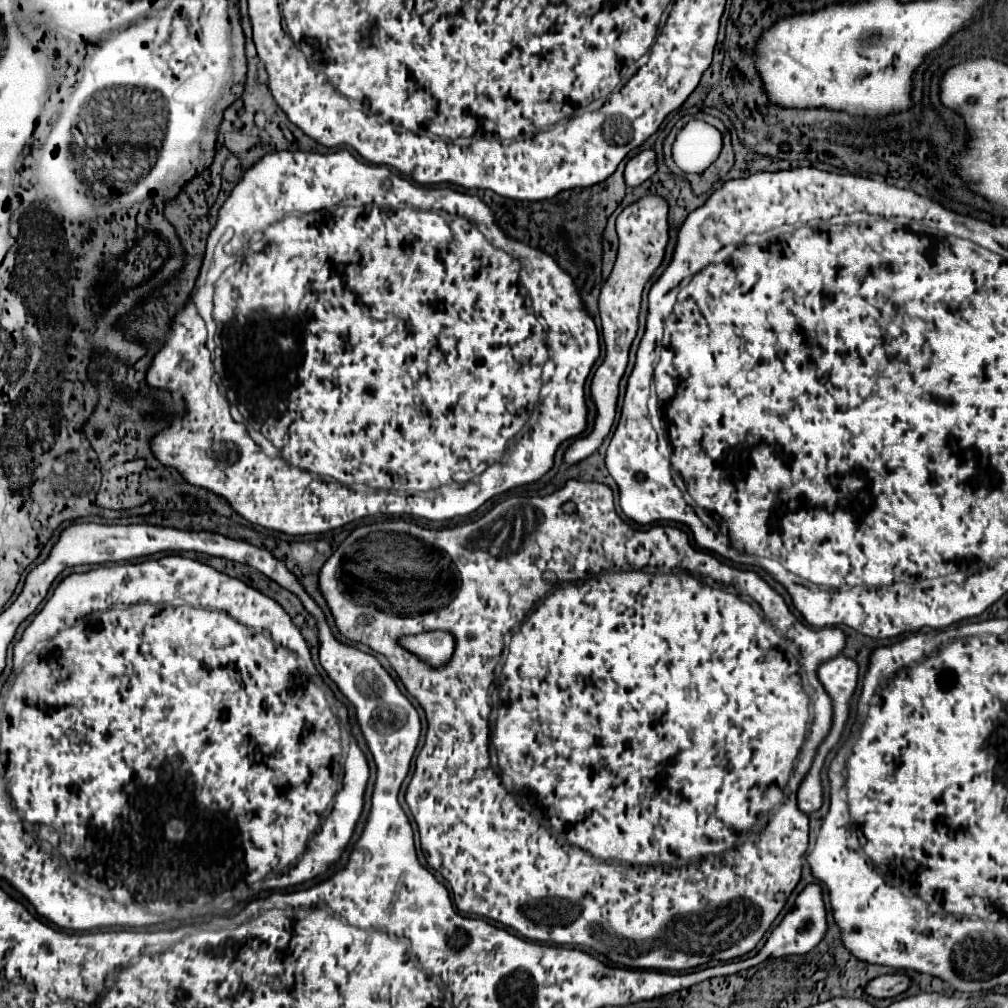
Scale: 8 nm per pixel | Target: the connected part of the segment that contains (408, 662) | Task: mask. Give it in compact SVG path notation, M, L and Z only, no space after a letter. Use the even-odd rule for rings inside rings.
M568 480L568 482L566 482L566 486L564 486L564 488L560 488L560 490L556 490L556 492L554 492L554 494L548 494L548 496L512 496L512 498L508 498L508 500L504 500L504 502L500 502L500 504L496 504L496 506L494 506L494 510L490 510L490 512L488 512L488 514L484 514L484 516L482 516L482 518L480 518L480 520L476 520L476 522L470 522L470 524L464 524L464 526L456 526L456 528L448 528L448 530L422 530L422 528L420 528L420 526L416 526L416 524L412 524L412 522L406 522L406 520L384 520L384 522L374 522L374 524L368 524L368 526L360 526L360 528L356 528L356 530L354 530L354 532L350 532L350 536L348 536L348 538L346 538L346 540L344 540L344 542L342 542L342 544L340 544L340 546L338 546L338 550L336 550L336 552L334 552L334 554L332 554L332 556L330 556L330 558L328 558L328 562L326 562L326 564L324 564L324 566L322 566L322 570L320 570L320 588L322 588L322 592L324 592L324 596L326 596L326 602L328 602L328 606L330 606L330 610L332 610L332 614L334 614L334 618L336 618L336 624L338 624L338 630L340 630L340 632L342 632L342 634L344 634L344 636L346 636L346 638L350 638L350 640L356 640L356 642L362 642L362 644L366 644L366 646L370 646L370 648L372 648L372 650L376 650L376 652L380 652L380 654L384 654L384 656L386 656L386 658L388 658L388 660L390 660L390 664L392 664L392 668L394 668L394 670L396 670L396 674L398 674L398 676L400 676L400 680L402 680L402 682L404 682L404 686L406 686L406 688L408 688L408 692L410 692L410 694L412 694L412 696L414 696L414 698L416 698L416 700L418 700L418 702L420 702L420 706L422 706L422 708L424 708L424 712L426 712L426 718L428 718L428 732L426 732L426 744L424 744L424 748L422 748L422 750L420 750L420 754L418 754L418 758L416 758L416 770L414 770L414 776L412 776L412 780L410 780L410 784L408 784L408 790L406 790L406 802L408 802L408 806L410 806L410 812L412 812L412 816L414 816L414 820L416 820L416 824L418 824L418 832L420 832L420 842L422 842L422 852L424 852L424 856L426 856L426 862L428 862L428 866L430 866L430 868L434 868L434 870L438 870L438 872L440 872L440 874L442 874L442 876L444 876L444 878L446 878L446 880L448 880L448 884L450 884L450 888L452 888L452 892L454 892L454 898L456 898L456 906L458 906L458 910L460 910L460 912L466 912L466 914L470 914L470 912L474 912L474 914L478 914L478 916L484 916L484 918L490 918L490 920L496 920L496 922L500 922L500 924L504 924L504 926L508 926L508 928L514 928L514 930L516 930L516 932L520 932L520 934L522 934L522 936L524 936L524 938L528 938L528 940L536 940L536 942L554 942L554 944L574 944L574 946L584 946L584 948L590 948L590 950L594 950L594 952L598 952L598 954L602 954L602 956L606 956L606 958L608 958L608 960L610 960L610 962L616 962L616 964L624 964L624 966L628 966L628 968L648 968L648 970L676 970L676 972L678 972L678 970L690 970L690 968L696 968L696 966L702 966L702 964L708 964L708 962L726 962L726 960L732 960L732 958L740 958L740 956L744 956L744 954L748 954L748 952L750 952L750 950L754 950L754 948L756 948L756 944L758 944L758 942L760 942L760 938L762 938L762 936L764 936L764 934L766 934L766 930L768 930L768 928L770 928L770 926L772 926L772 922L774 922L774 920L776 920L776 916L778 916L778 914L780 914L780 910L782 910L782 908L784 908L784 904L786 904L786 898L788 898L788 896L790 896L790 892L792 892L792 890L794 890L794 886L796 886L796 884L798 884L798 880L800 880L800 874L802 874L802 856L804 856L804 852L806 852L806 848L808 848L808 814L804 814L804 812L800 812L800 808L798 808L798 802L796 802L796 792L798 792L798 788L800 788L800 782L802 782L802 780L804 780L804 776L806 776L806 774L808 774L808 770L810 770L810 767L811 767L811 765L812 765L812 762L813 762L813 759L814 759L814 756L816 756L816 752L818 752L818 746L820 746L820 744L822 744L822 740L824 740L824 738L826 738L826 736L828 736L828 732L830 732L830 728L832 728L832 710L830 710L830 706L832 706L832 704L830 704L830 698L828 698L828 692L826 692L826 690L824 690L824 686L822 686L822 682L820 682L820 680L818 680L818 672L816 672L816 670L818 670L818 666L820 666L820 664L824 664L824 662L828 662L828 660L832 660L832 658L836 658L836 656L838 656L838 654L842 654L842 650L844 650L844 646L846 646L846 634L844 634L844 632L842 632L842 630L840 630L840 628L822 628L822 630L812 630L812 628L810 628L810 626L806 626L806 624L802 624L802 622L800 622L800 620L798 620L798 618L796 618L796 616L794 616L794 614L792 614L792 612L790 612L790 608L788 608L788 604L786 604L786 600L784 600L784 598L782 598L782 596L780 596L780 594L778 594L778 592L776 592L776 590L774 590L774 588L772 588L772 586L770 586L770 584L768 584L768 582L766 582L766 580L762 580L762 578L760 578L760 576L758 576L758 574L756 574L756 572L752 572L752 570L738 570L738 568L734 568L734 566L728 566L728 564L722 564L722 562L720 562L720 560L718 560L718 558L716 558L716 556L712 556L712 554L710 554L710 552L702 552L702 550L700 550L700 552L698 552L698 550L696 550L696 548L692 548L692 546L690 546L690 542L688 542L688 538L686 538L686 532L684 532L684 530L680 530L680 528L674 528L674 526L652 526L652 528L648 528L648 530L636 530L636 528L632 528L632 526L630 526L630 524L626 524L626 522L624 522L624 520L622 520L622 518L620 518L620 516L618 516L618 514L616 514L616 508L614 508L614 494L612 494L612 490L610 490L610 488L608 488L608 486L606 486L606 484L598 484L598 482L578 482L578 480ZM566 502L572 502L572 504L574 504L574 510L570 510L570 512L566 512L566 508L564 508L564 506L566 506ZM546 572L552 572L552 574L554 574L554 576L556 576L556 582L550 582L550 580L546 580L546 576L544 576L544 574L546 574ZM700 574L710 574L710 576L712 576L712 578L714 578L714 580L716 580L716 582L718 582L718 584L708 584L708 582L706 582L706 580L702 580L702 578L698 578L698 576L700 576ZM517 628L518 628L518 632L514 632L514 634L512 634L512 642L510 642L510 650L508 650L508 656L506 656L506 664L504 664L504 666L502 666L502 674L504 674L504 680L502 680L502 682L500 682L500 692L506 692L506 694L502 694L502 706L500 706L500 708L498 708L498 714L496 714L496 720L494 720L494 726L491 726L491 721L490 721L490 720L488 720L488 714L490 714L490 711L491 711L491 708L492 708L492 702L491 702L491 693L492 693L492 692L493 692L493 690L494 690L494 689L495 689L495 687L496 687L496 686L495 686L495 685L492 685L492 684L494 684L494 680L495 680L495 675L494 675L494 670L493 670L493 669L494 669L494 665L493 665L493 661L492 661L492 660L494 660L494 658L498 658L498 657L499 657L499 656L501 656L501 655L502 655L502 654L501 654L501 653L503 653L503 650L504 650L504 648L505 648L505 644L504 644L504 636L505 636L505 634L507 634L507 633L509 633L509 632L513 632L513 631L515 631L515 630L517 630ZM434 630L444 630L444 632L450 632L450 634L452 634L452 636L454 636L454 640L456 640L456 648L454 648L454 654L452 654L452 660L448 660L448 662L446 662L446 664L442 664L442 666L438 666L438 668L434 668L434 666L432 666L432 664L426 664L426 660L422 660L422 658L420 658L420 656L414 656L414 654L412 654L412 652L406 652L406 648L402 648L402 646L400 646L400 644L398 644L398 640L400 640L400 638L402 638L402 636L414 636L414 634L422 634L422 632L434 632ZM786 636L788 636L788 638L790 638L790 640L792 640L792 642L794 642L794 644L798 644L798 648L800 648L800 660L802 660L802 666L804 666L804 668L802 668L802 680L804 680L804 684L810 684L810 688L808 688L808 690L810 690L810 696L812 696L812 708L814 708L814 712L816 712L816 714L814 714L814 718L812 718L812 724L810 724L810 698L808 698L808 696L806 696L806 690L804 690L804 686L802 686L802 682L800 682L800 676L798 676L798 674L800 674L800 660L798 660L798 652L796 652L796 650L794 650L794 652L792 652L792 646L790 646L790 640L786 640ZM491 728L492 728L492 746L494 746L494 750L496 750L496 756L498 756L498 768L500 768L500 778L502 778L502 782L504 782L504 784L506 784L506 788L510 788L510 790L512 790L512 794L516 794L516 795L512 795L512 794L510 794L510 793L508 793L508 792L506 792L506 790L504 790L504 788L502 788L502 784L500 784L500 778L498 778L498 774L492 774L492 772L494 772L494 770L492 770L492 766L490 766L490 744L491 744L491 734L490 734L490 733L491 733ZM786 780L790 780L790 782L788 782L788 790L790 790L790 792L788 792L788 798L786 798L786 802L784 802L784 804L782 804L782 806L780 806L780 808L778 808L778 800L782 800L782 788L786 788ZM464 782L472 782L472 784L476 784L476 786L478 786L478 784L480 784L480 786L484 786L484 784L486 784L486 788L488 788L488 792L494 792L494 800L488 800L488 798L486 798L486 796L464 796ZM516 796L518 796L518 798L520 798L520 800L522 800L522 802L530 802L530 804L524 804L524 806L522 806L522 808L520 808L520 806L519 806L519 805L518 805L518 800L517 800L517 798L516 798ZM528 806L534 806L534 810L530 810L530 812L528 812L528 810L526 810L526 808L528 808ZM760 824L764 824L764 828L762 828L762 832L760 832L760 834L752 834L752 832L750 832L750 828L754 828L754 826L760 826Z

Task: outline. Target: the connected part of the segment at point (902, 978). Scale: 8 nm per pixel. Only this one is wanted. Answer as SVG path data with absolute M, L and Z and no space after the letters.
M892 974L892 976L878 976L868 986L866 992L874 998L894 998L906 992L912 984L912 978L906 974Z

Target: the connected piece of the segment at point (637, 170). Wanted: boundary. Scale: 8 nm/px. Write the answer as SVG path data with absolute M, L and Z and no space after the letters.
M652 148L642 150L636 156L632 156L626 164L626 170L624 170L626 186L634 188L634 186L642 184L644 180L648 180L654 172L656 172L656 152Z

